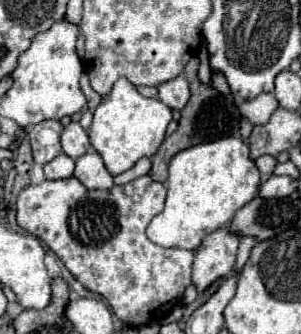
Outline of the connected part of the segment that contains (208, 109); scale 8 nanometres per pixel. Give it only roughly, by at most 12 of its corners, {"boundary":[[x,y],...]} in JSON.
{"boundary":[[185,66],[191,98],[179,128],[151,158],[149,176],[167,180],[171,158],[201,142],[239,136],[239,110]]}

